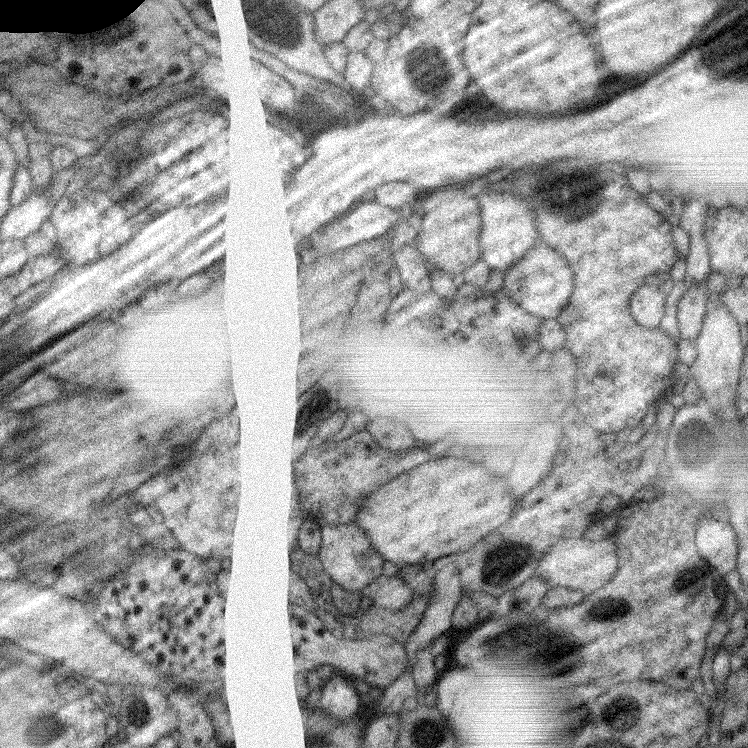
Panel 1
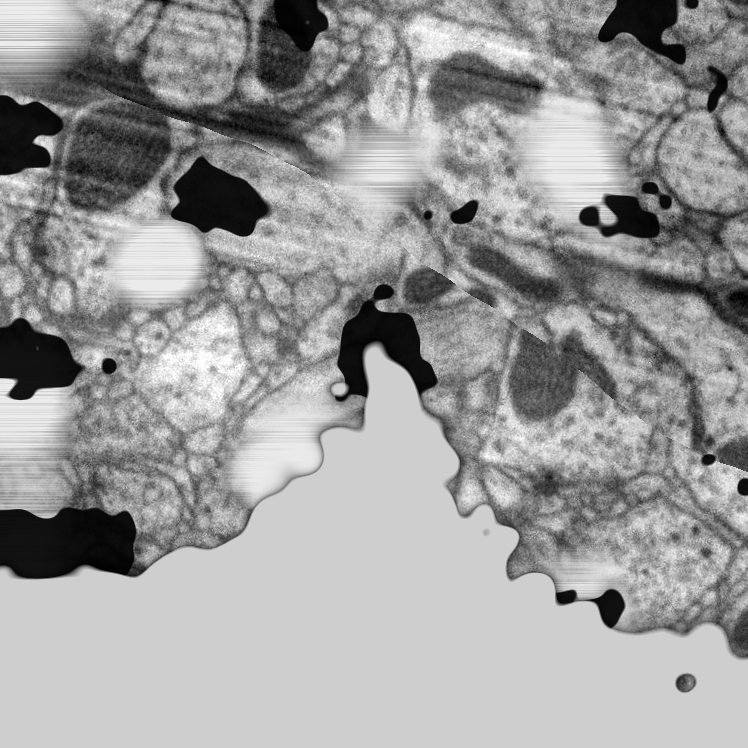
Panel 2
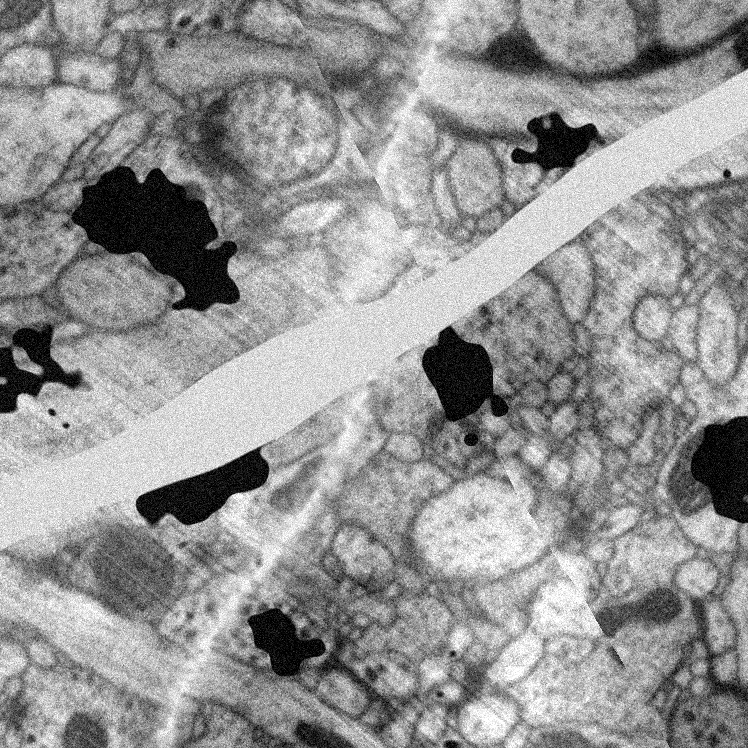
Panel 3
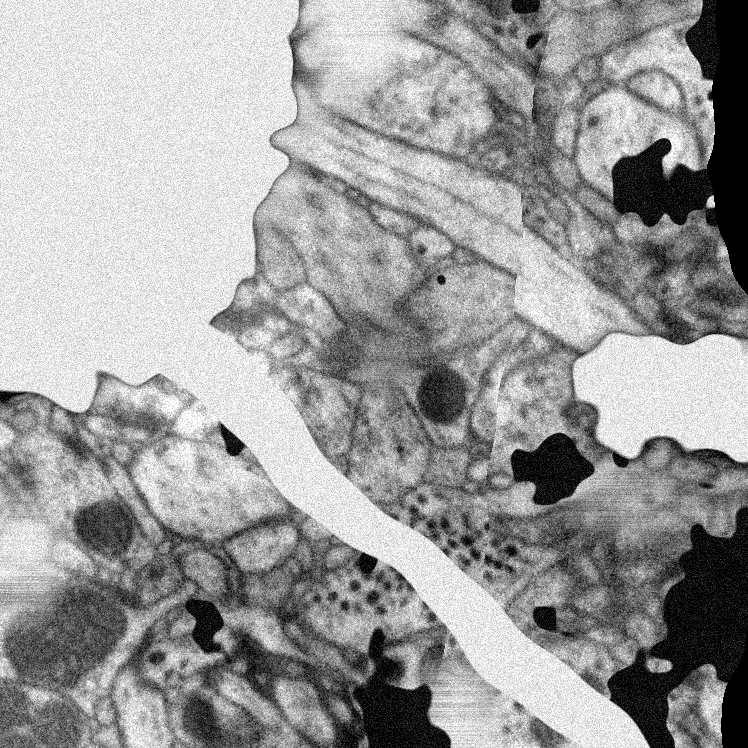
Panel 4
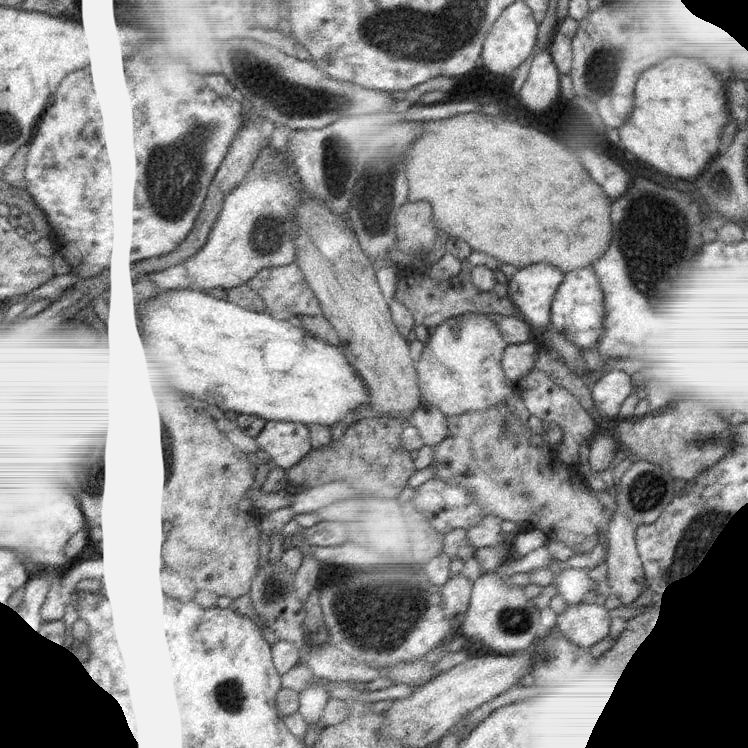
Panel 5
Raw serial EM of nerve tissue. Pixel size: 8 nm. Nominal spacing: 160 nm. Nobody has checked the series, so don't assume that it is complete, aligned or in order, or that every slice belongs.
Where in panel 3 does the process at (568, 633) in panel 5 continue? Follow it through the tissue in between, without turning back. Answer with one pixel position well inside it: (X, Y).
(697, 577)

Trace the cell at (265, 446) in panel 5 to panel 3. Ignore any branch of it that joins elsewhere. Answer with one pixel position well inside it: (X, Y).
(365, 561)

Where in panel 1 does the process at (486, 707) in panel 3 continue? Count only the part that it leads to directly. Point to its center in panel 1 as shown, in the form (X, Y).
(460, 696)

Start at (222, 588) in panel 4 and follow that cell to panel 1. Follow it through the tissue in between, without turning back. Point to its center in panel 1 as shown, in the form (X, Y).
(393, 593)

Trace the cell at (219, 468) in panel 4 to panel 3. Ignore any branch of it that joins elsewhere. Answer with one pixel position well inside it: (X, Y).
(477, 529)

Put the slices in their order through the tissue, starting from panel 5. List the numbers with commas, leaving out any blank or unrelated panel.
5, 2, 4, 1, 3

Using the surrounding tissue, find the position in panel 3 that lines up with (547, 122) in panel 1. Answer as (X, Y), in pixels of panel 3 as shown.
(578, 86)

